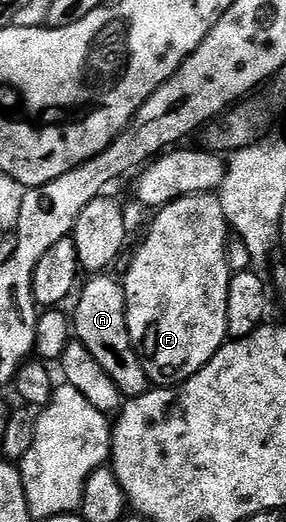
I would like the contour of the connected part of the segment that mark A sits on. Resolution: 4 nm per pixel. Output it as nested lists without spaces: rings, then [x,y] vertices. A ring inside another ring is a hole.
[[[96,273],[91,276],[88,284],[78,291],[80,300],[76,303],[76,319],[74,315],[74,335],[79,343],[90,349],[90,357],[106,369],[110,381],[118,385],[121,396],[125,400],[138,397],[150,390],[148,374],[130,341],[128,332],[128,314],[124,300],[124,284],[112,273]]]

